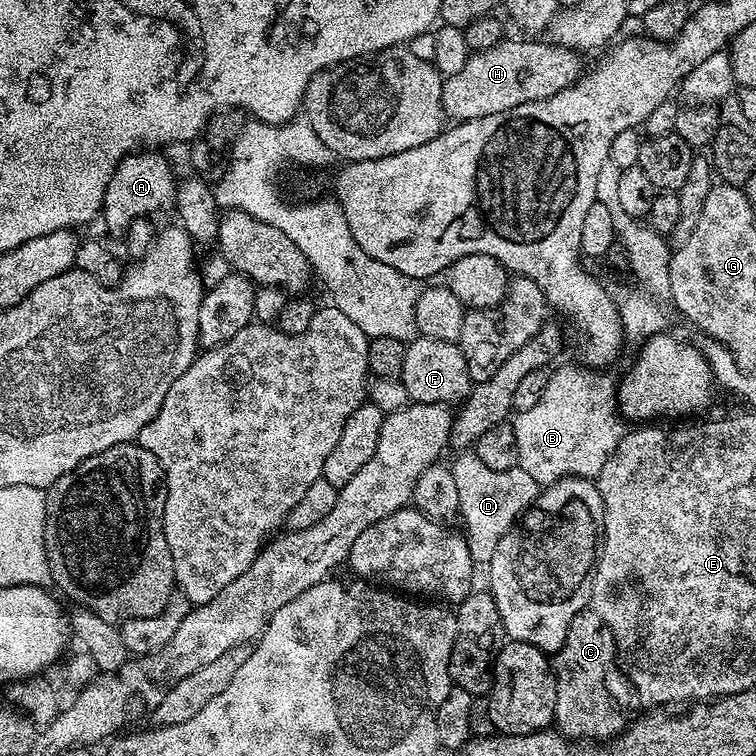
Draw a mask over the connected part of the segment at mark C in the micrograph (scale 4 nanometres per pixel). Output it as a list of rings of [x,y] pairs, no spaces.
[[[591,610],[580,612],[570,622],[568,633],[564,638],[564,645],[554,656],[554,671],[556,674],[556,697],[554,698],[555,731],[573,742],[608,742],[620,735],[626,727],[624,707],[630,700],[630,685],[624,675],[616,654],[616,639],[602,622],[598,613]]]

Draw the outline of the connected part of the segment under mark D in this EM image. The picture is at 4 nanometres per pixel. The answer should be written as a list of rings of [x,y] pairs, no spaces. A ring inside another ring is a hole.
[[[464,450],[456,456],[450,467],[458,493],[459,513],[467,526],[464,529],[467,548],[475,565],[486,566],[492,560],[502,534],[517,523],[525,509],[537,499],[540,485],[519,465],[508,471],[494,471],[483,465],[475,451]]]

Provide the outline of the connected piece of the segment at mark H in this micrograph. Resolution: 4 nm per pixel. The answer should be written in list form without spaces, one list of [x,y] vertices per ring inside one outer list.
[[[520,38],[524,40],[504,40],[501,44],[492,44],[489,48],[484,48],[481,52],[473,51],[468,57],[466,66],[462,66],[462,70],[458,70],[458,74],[447,77],[442,86],[442,110],[445,117],[449,121],[459,122],[465,124],[470,122],[474,118],[487,118],[489,114],[502,114],[502,110],[514,110],[514,106],[522,106],[526,102],[538,102],[539,100],[545,100],[550,98],[554,94],[558,94],[562,89],[569,88],[573,82],[582,74],[582,67],[580,68],[581,57],[577,53],[573,52],[570,48],[562,48],[551,42],[545,42],[545,44],[539,44],[539,39],[536,38]]]

